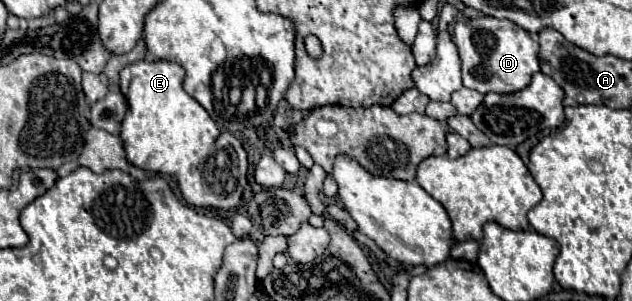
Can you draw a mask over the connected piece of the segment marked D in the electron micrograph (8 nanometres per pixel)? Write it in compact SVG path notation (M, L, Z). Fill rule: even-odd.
M493 16L461 18L453 26L453 42L459 50L463 86L481 94L513 94L523 90L535 72L539 72L539 44L521 26Z

